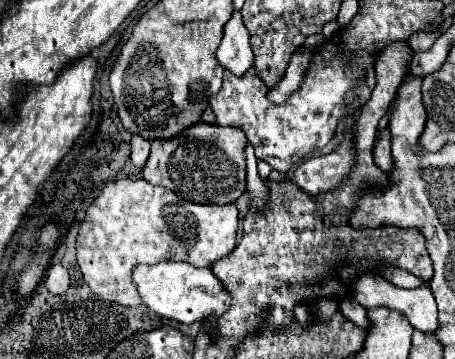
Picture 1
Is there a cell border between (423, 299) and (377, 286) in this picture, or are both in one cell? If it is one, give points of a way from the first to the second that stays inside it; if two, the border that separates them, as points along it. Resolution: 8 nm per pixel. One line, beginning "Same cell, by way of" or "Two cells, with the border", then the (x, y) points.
Same cell, by way of (400, 299)

